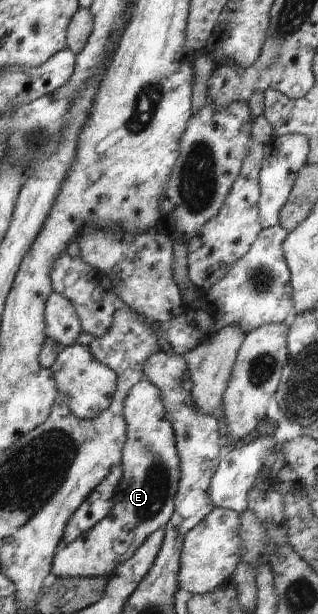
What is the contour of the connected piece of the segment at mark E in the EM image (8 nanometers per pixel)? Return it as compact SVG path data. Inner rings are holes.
M146 379L132 386L123 401L122 417L126 422L126 441L122 448L123 476L112 498L111 512L78 539L61 546L54 554L51 572L58 578L107 578L117 565L130 559L143 541L157 529L164 528L175 512L175 497L179 486L180 462L175 444L175 433L165 416L165 405L160 390Z

